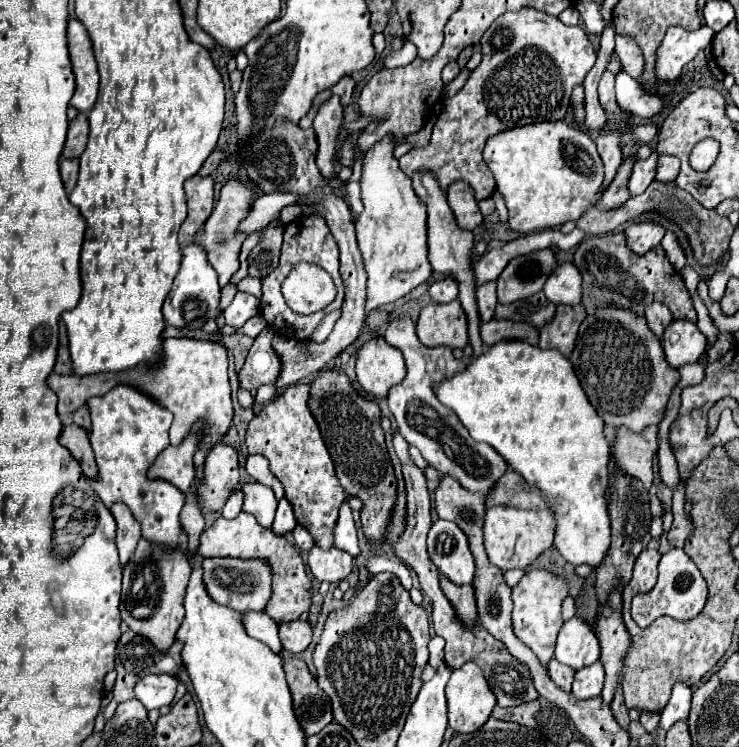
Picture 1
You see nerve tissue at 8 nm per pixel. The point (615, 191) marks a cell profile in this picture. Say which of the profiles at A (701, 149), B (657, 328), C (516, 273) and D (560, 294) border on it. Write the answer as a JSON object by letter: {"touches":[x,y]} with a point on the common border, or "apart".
{"A":"apart","B":"apart","C":"apart","D":"apart"}

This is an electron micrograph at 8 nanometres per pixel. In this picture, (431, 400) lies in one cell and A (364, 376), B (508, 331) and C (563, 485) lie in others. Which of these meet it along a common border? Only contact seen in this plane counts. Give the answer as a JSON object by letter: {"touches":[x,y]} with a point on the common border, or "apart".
{"A":{"touches":[403,358]},"B":"apart","C":{"touches":[461,421]}}

